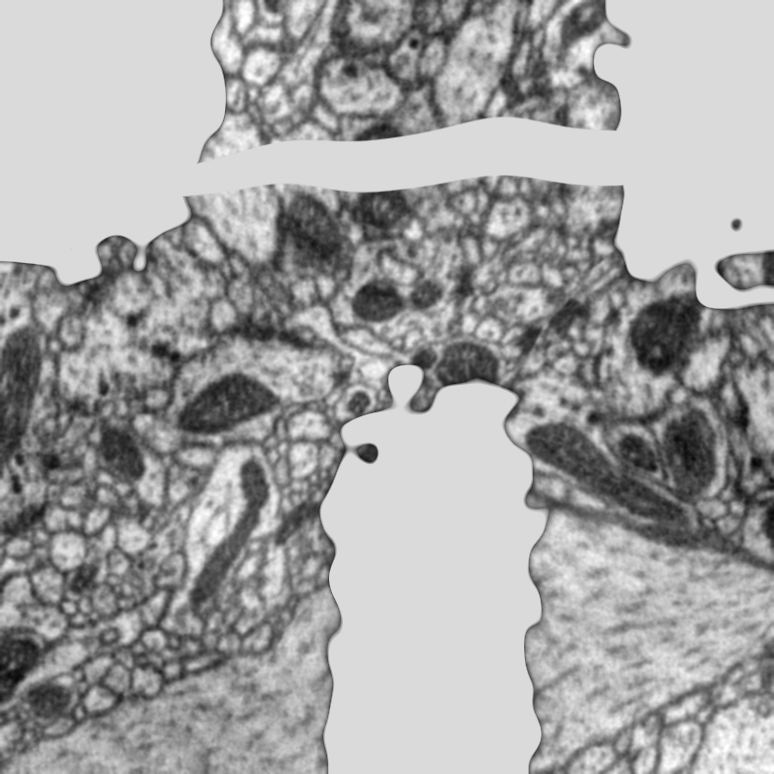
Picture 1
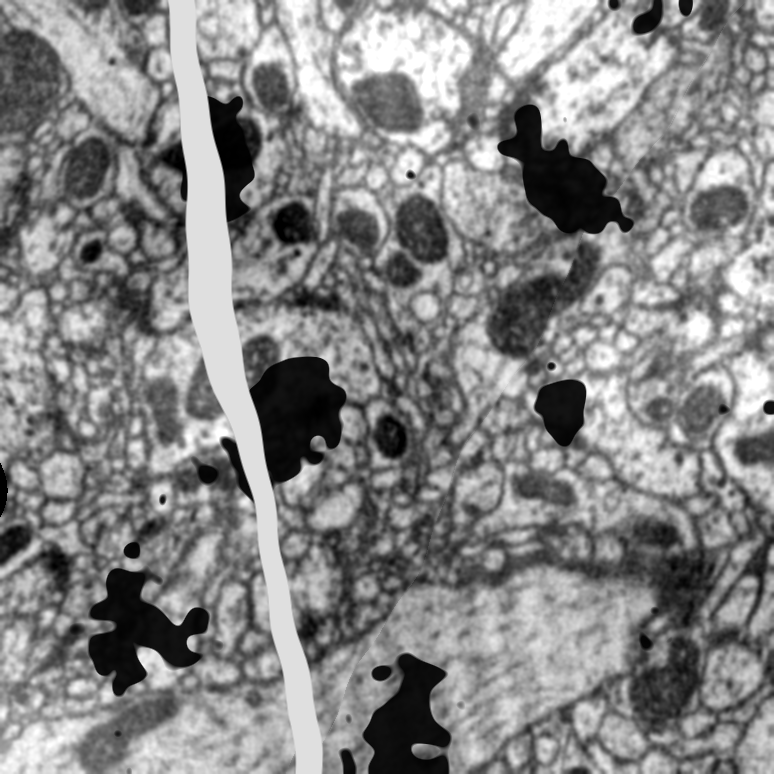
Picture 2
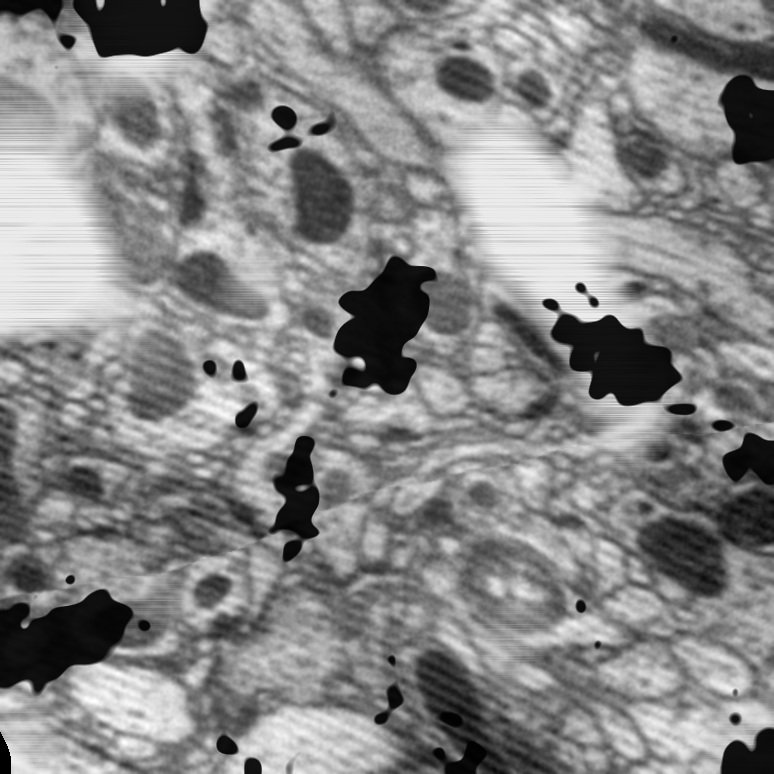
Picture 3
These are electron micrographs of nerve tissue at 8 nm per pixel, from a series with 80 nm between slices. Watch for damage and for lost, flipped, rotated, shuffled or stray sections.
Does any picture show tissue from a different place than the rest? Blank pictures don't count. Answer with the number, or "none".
3

